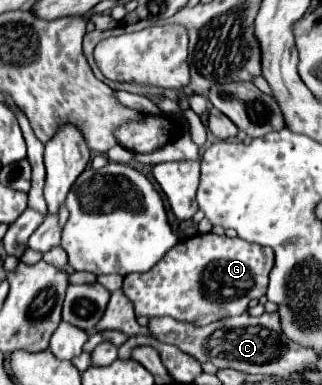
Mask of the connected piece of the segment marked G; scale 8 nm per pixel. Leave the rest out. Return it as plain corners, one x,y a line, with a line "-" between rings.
202,233
178,241
150,271
124,277
124,293
136,307
136,315
174,317
198,327
216,319
234,317
248,309
250,299
260,299
268,289
268,273
274,267
270,247
238,237

